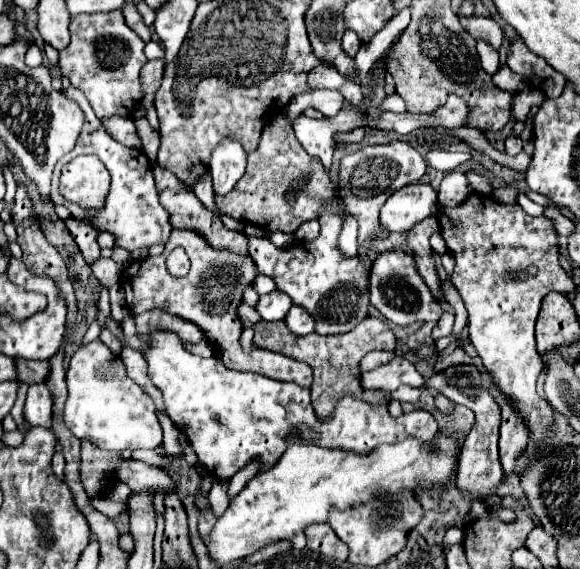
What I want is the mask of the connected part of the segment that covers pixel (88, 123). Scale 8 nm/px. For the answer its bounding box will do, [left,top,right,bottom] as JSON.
[51,88,171,250]

